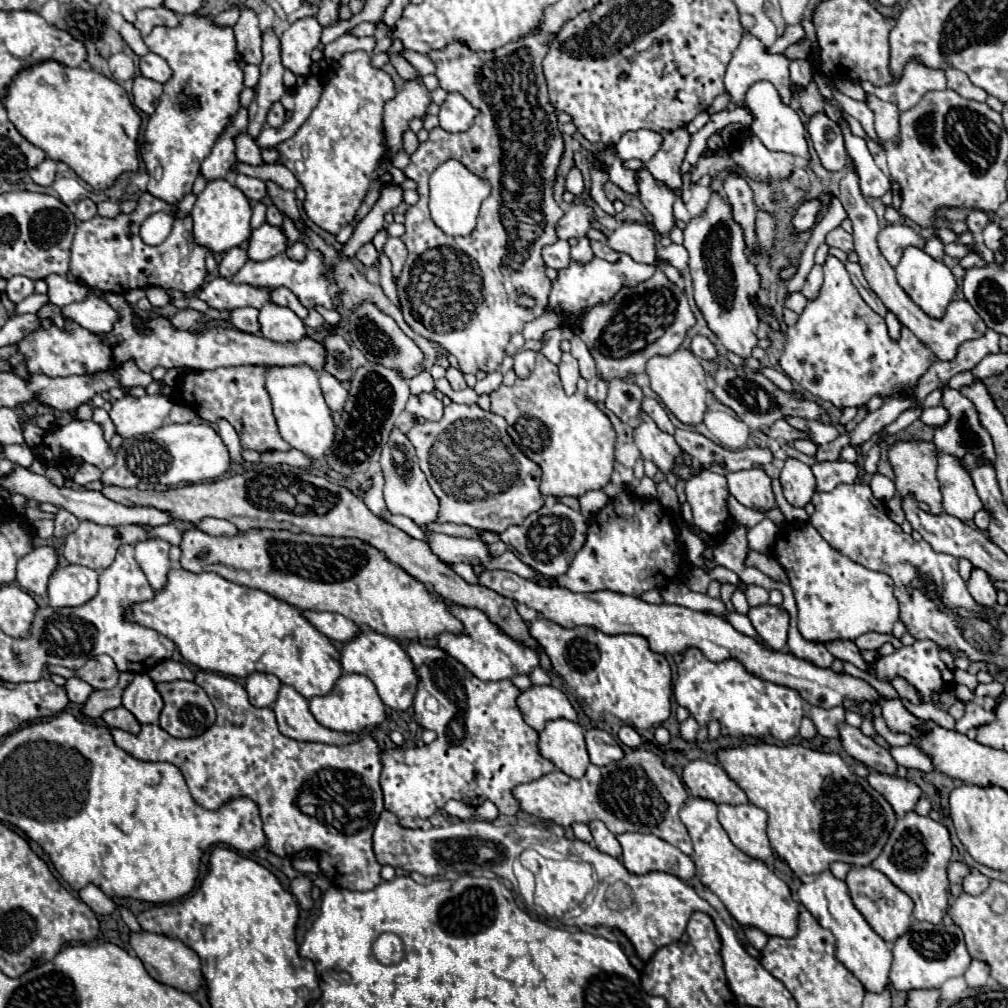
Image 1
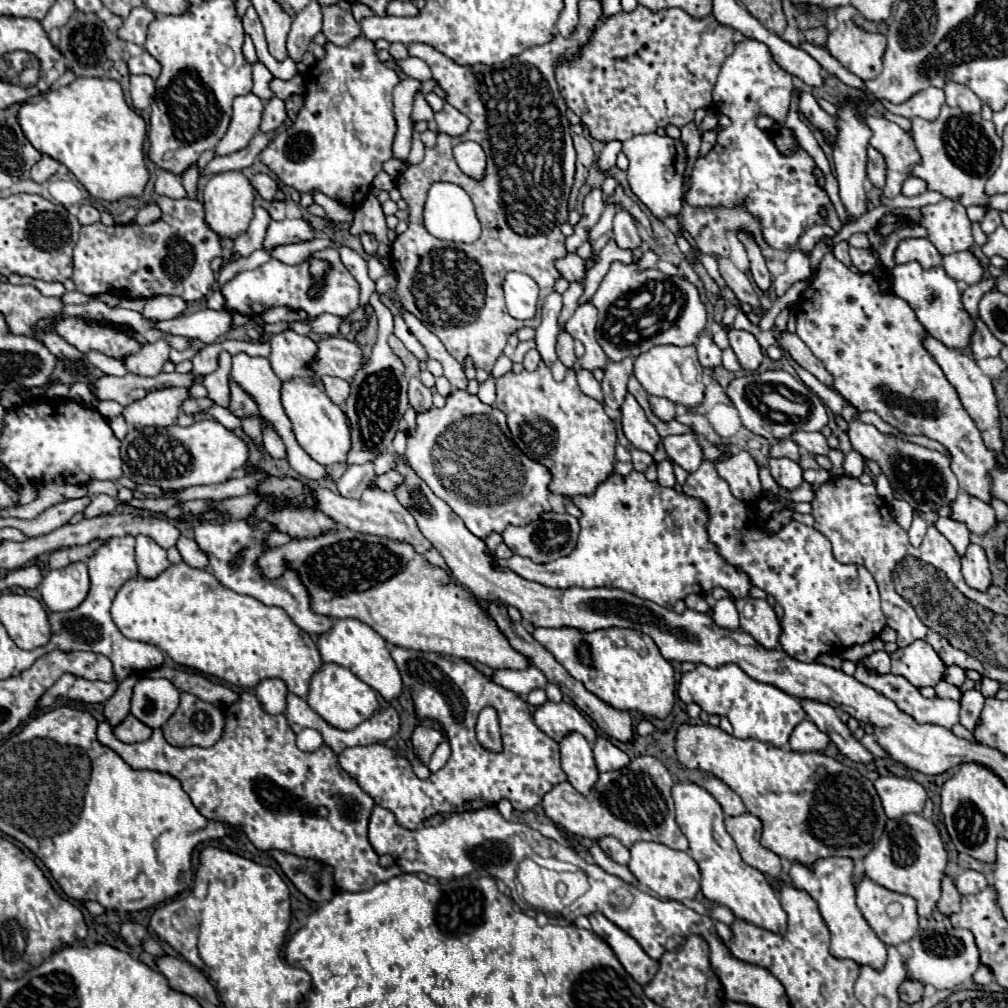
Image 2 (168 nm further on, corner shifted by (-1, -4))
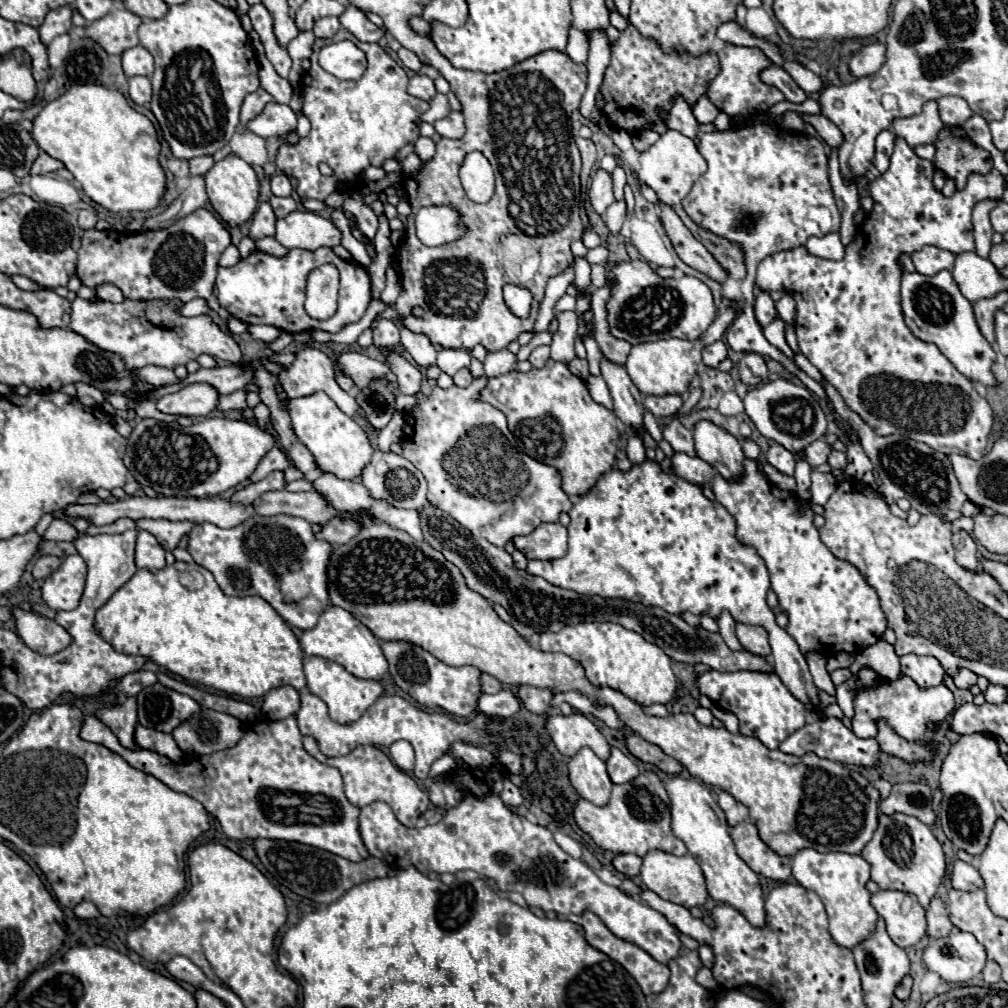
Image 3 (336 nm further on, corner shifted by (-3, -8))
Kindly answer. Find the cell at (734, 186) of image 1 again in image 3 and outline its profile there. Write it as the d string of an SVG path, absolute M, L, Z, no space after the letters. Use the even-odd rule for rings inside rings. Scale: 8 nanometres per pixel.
M760 290L760 294L756 296L754 312L756 312L756 320L758 320L760 326L766 326L766 324L770 324L776 318L774 300L770 298L770 294L766 290Z

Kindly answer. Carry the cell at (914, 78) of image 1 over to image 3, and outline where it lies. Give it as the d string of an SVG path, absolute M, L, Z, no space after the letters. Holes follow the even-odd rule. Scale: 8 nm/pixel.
M930 100L924 104L920 114L908 118L896 118L892 126L894 132L898 136L904 136L904 140L914 148L918 144L932 144L944 124L938 114L938 102Z

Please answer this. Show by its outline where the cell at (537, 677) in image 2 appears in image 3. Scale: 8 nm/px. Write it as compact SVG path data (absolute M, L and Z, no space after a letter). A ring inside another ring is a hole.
M518 686L518 700L534 714L542 714L550 710L550 688L536 688L536 686Z

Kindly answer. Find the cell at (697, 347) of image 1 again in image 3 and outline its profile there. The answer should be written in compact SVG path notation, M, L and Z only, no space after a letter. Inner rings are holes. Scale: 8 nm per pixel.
M722 340L706 346L704 352L702 352L702 360L704 360L704 364L710 366L710 368L716 368L718 362L724 360L724 358L726 358L726 346L724 346Z

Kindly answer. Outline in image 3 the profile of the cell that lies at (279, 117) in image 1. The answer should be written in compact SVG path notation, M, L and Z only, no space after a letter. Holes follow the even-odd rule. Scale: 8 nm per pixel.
M270 102L254 120L248 122L248 130L262 138L282 136L296 130L296 114L288 104Z

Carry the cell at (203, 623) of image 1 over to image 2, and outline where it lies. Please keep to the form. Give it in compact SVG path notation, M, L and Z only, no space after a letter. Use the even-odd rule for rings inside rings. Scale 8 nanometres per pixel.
M186 562L172 564L156 578L138 576L128 580L118 590L110 614L126 638L148 642L166 652L176 664L216 676L240 688L256 688L264 678L280 678L292 694L306 698L310 678L322 666L316 642L310 634L298 628L282 608L266 606L252 596L236 594L234 590L220 586L208 570L190 568Z

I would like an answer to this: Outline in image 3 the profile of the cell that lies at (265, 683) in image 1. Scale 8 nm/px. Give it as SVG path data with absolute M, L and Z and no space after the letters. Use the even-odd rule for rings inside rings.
M280 686L270 690L264 696L262 712L268 716L268 720L284 720L288 716L294 716L300 706L300 694L292 686Z

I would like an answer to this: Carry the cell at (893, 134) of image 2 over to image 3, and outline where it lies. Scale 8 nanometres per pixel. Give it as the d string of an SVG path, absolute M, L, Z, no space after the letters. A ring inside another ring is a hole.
M898 136L890 168L880 178L870 182L870 194L874 198L874 210L864 218L864 232L856 234L856 240L846 248L846 256L840 262L822 260L808 254L806 248L792 252L778 252L766 256L758 264L756 286L762 290L786 288L796 300L796 336L800 352L822 372L822 376L838 388L846 404L862 416L864 422L872 424L880 436L900 434L916 442L924 442L940 452L960 452L972 460L980 460L988 446L992 430L992 408L976 392L974 384L956 372L950 360L936 348L936 344L924 342L912 334L904 322L900 306L900 276L902 268L898 256L902 252L912 254L926 244L938 246L952 254L974 250L972 234L972 206L984 198L1002 198L1004 178L1002 174L972 174L964 190L952 198L944 198L932 186L934 168L932 162L922 160L914 154L908 142Z

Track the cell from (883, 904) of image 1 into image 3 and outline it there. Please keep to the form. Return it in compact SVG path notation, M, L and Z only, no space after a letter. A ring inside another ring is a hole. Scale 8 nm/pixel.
M878 890L870 898L872 908L886 922L886 932L900 948L910 948L926 936L924 908L916 896L896 890Z

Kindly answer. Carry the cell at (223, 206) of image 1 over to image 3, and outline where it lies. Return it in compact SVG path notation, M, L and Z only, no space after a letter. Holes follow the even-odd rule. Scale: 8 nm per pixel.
M226 156L224 160L216 162L208 174L206 174L206 192L208 192L208 200L214 208L214 212L226 222L226 226L234 228L244 224L246 220L252 218L256 206L258 206L258 178L254 174L254 170L238 156Z

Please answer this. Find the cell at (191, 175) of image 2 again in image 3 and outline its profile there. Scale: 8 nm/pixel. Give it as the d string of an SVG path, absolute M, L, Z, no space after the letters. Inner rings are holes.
M200 156L200 158L192 158L192 160L188 160L188 162L190 162L190 174L192 174L192 176L196 176L196 174L206 174L206 172L212 168L212 164L214 164L212 156Z

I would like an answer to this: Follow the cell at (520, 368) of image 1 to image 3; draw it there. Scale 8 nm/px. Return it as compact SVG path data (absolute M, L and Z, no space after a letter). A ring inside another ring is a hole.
M538 346L532 354L530 354L530 364L534 366L534 368L544 368L544 364L546 364L546 360L550 358L550 348L548 346Z

